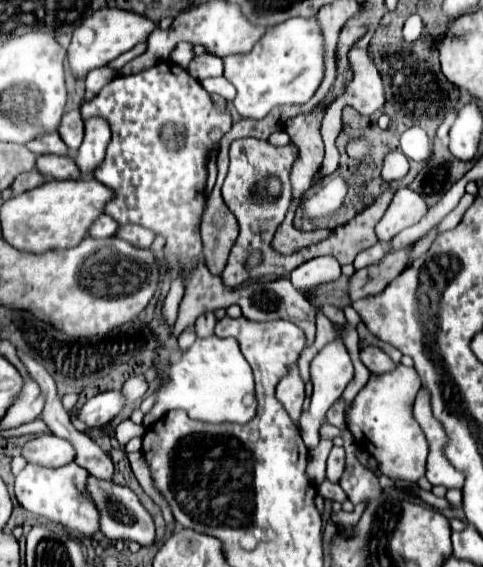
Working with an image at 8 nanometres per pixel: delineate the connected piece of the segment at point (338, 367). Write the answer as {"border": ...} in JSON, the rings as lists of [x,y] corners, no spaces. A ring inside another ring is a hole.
{"border":[[[335,338],[333,342],[329,342],[323,350],[317,352],[317,356],[311,360],[311,382],[313,382],[313,396],[311,396],[311,404],[308,411],[302,413],[299,425],[299,431],[303,442],[307,448],[315,448],[319,444],[319,426],[325,418],[325,412],[333,406],[333,402],[339,398],[339,394],[345,390],[345,386],[353,380],[353,364],[347,352],[347,346],[343,344],[343,338]],[[309,420],[314,424],[309,424]]]}

